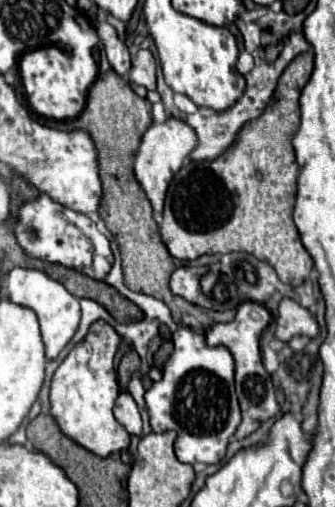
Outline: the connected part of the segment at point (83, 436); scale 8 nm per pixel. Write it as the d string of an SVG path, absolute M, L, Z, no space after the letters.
M95 322L85 340L77 344L55 370L49 392L51 416L57 420L61 432L75 444L101 458L107 458L109 454L121 452L129 446L129 432L113 416L113 404L119 396L113 356L119 348L119 342L121 338L109 324Z

